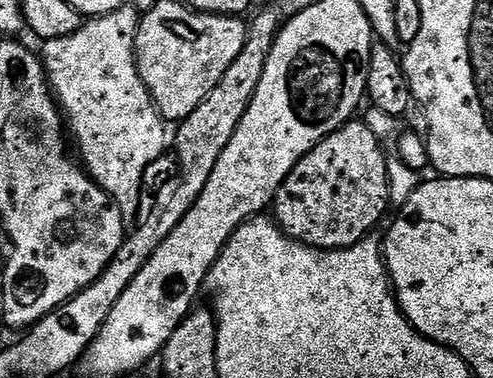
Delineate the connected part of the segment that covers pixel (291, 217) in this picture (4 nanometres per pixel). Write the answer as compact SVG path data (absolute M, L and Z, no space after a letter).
M349 121L332 135L327 135L286 177L274 200L275 222L284 234L308 247L334 251L352 247L369 238L388 211L388 159L380 148L380 139L364 123Z

